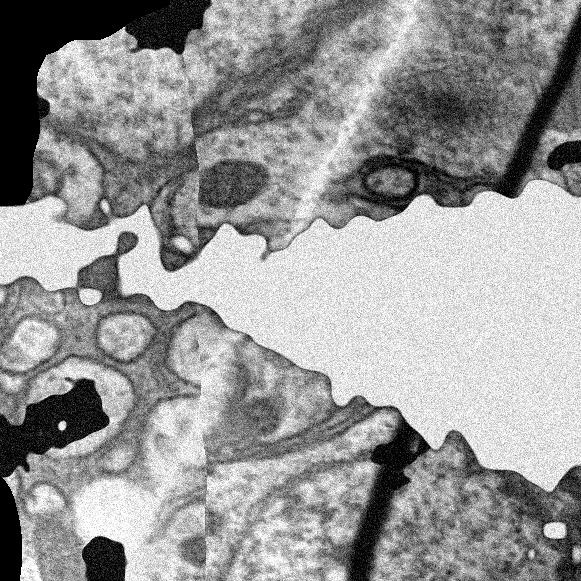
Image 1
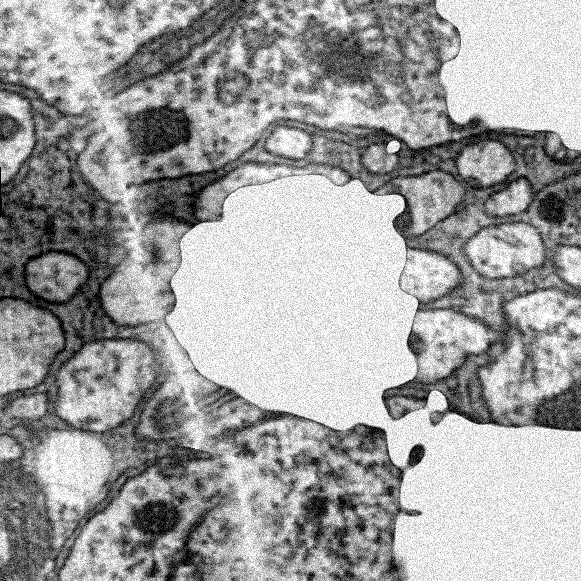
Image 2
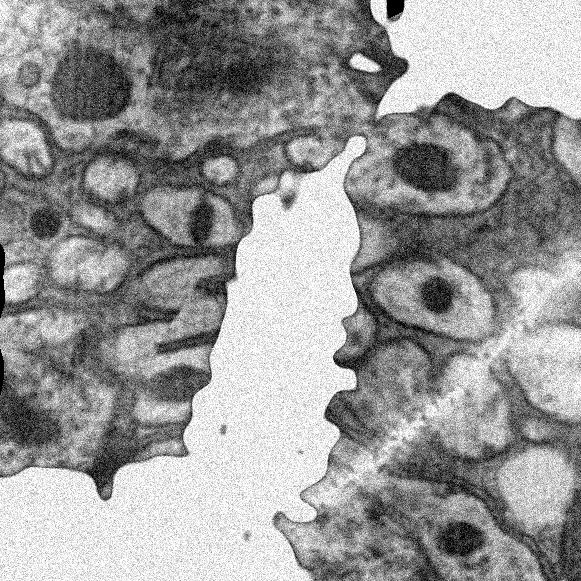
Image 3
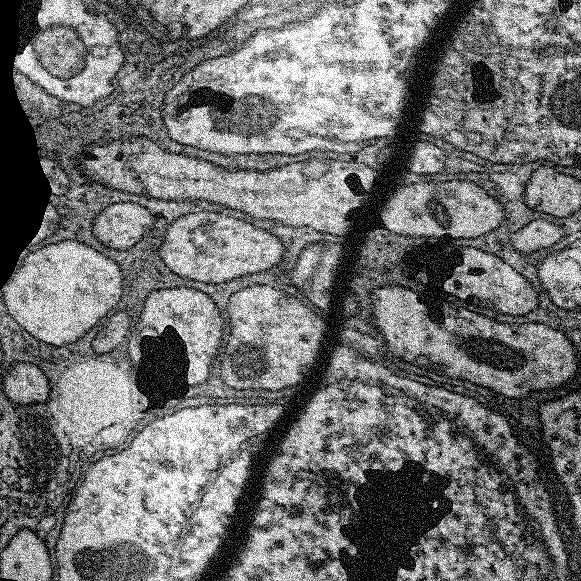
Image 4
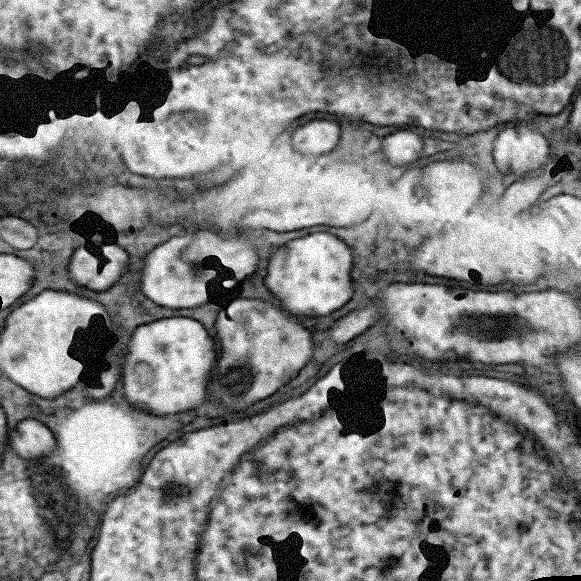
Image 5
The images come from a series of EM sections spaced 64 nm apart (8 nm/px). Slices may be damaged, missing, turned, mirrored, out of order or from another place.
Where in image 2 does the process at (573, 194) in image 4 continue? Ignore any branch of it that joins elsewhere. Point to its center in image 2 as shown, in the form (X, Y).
(485, 164)

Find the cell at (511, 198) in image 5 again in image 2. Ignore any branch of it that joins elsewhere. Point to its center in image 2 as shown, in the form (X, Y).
(515, 199)

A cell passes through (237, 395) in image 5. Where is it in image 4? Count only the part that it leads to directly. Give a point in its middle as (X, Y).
(277, 338)

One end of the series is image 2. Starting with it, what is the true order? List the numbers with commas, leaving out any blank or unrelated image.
2, 3, 1, 5, 4

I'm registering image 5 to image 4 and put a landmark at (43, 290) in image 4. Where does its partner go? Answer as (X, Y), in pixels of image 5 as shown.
(29, 346)

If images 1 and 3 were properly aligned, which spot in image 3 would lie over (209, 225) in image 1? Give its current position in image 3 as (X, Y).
(449, 210)

